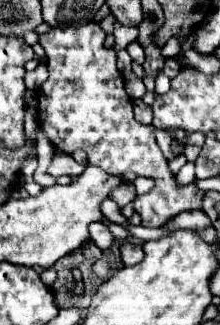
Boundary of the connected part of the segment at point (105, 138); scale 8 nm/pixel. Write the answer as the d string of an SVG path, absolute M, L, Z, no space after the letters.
M91 21L81 27L55 27L49 33L43 33L39 43L47 55L47 69L49 79L39 87L39 123L45 135L51 139L57 151L73 153L75 149L83 149L89 157L89 165L97 165L111 175L123 177L125 181L133 181L137 175L153 177L155 187L151 193L145 193L134 200L134 210L141 215L143 227L159 227L167 223L171 217L179 215L181 211L201 209L203 191L199 191L193 183L185 187L177 187L175 175L169 171L167 159L163 157L157 141L155 141L155 127L143 125L133 117L133 101L125 91L125 79L117 69L117 53L111 47L105 47L105 31L99 23Z

